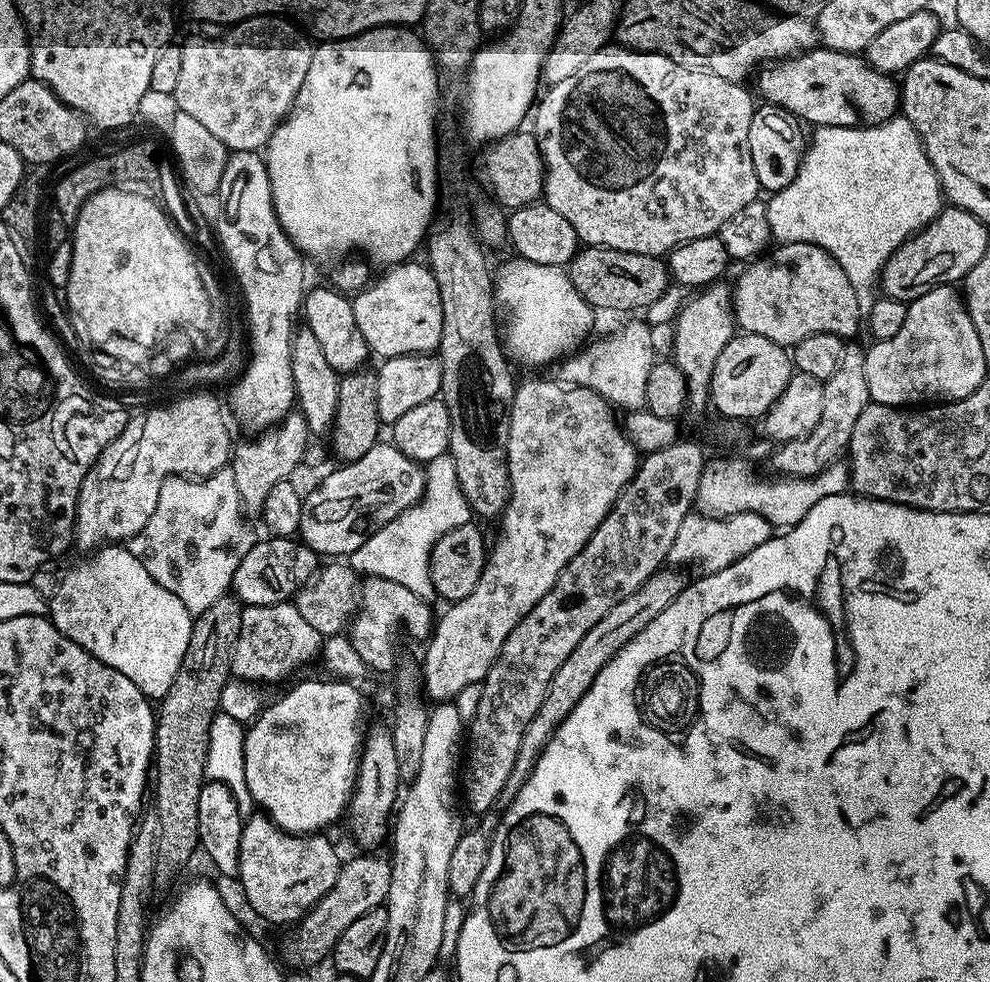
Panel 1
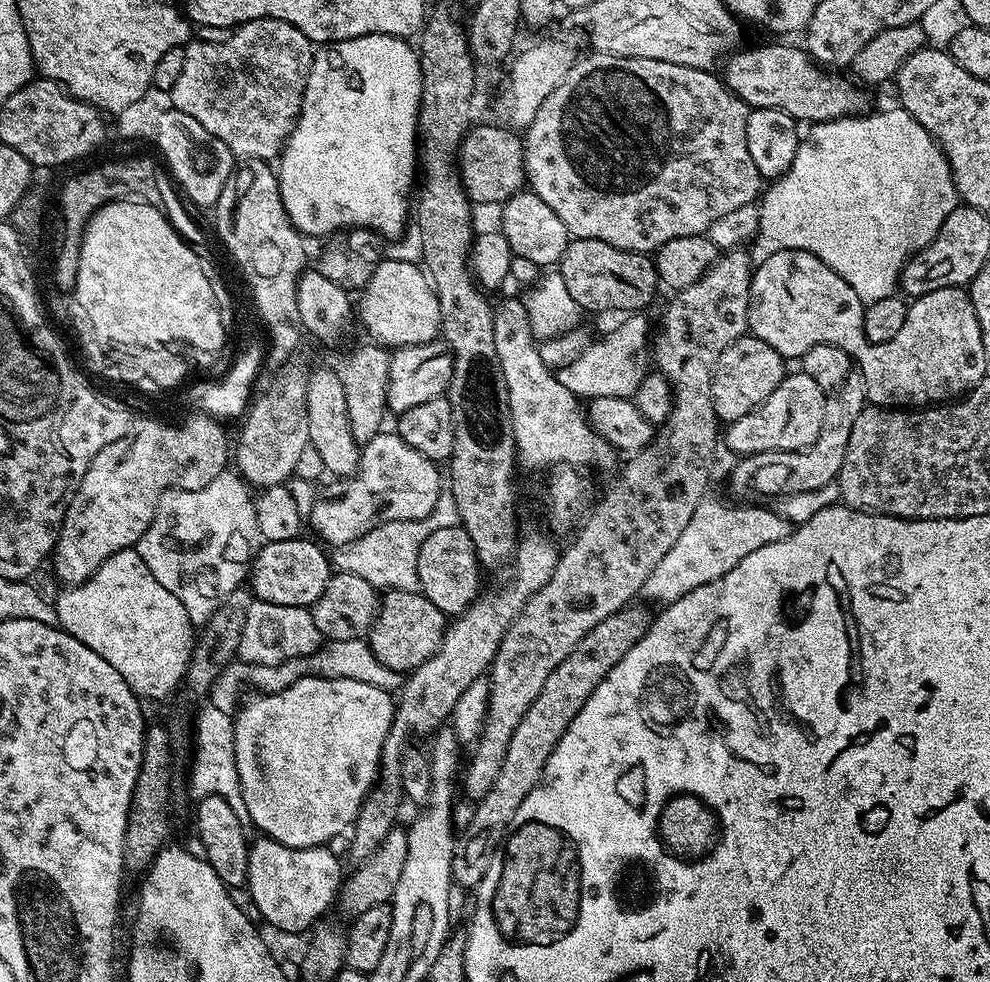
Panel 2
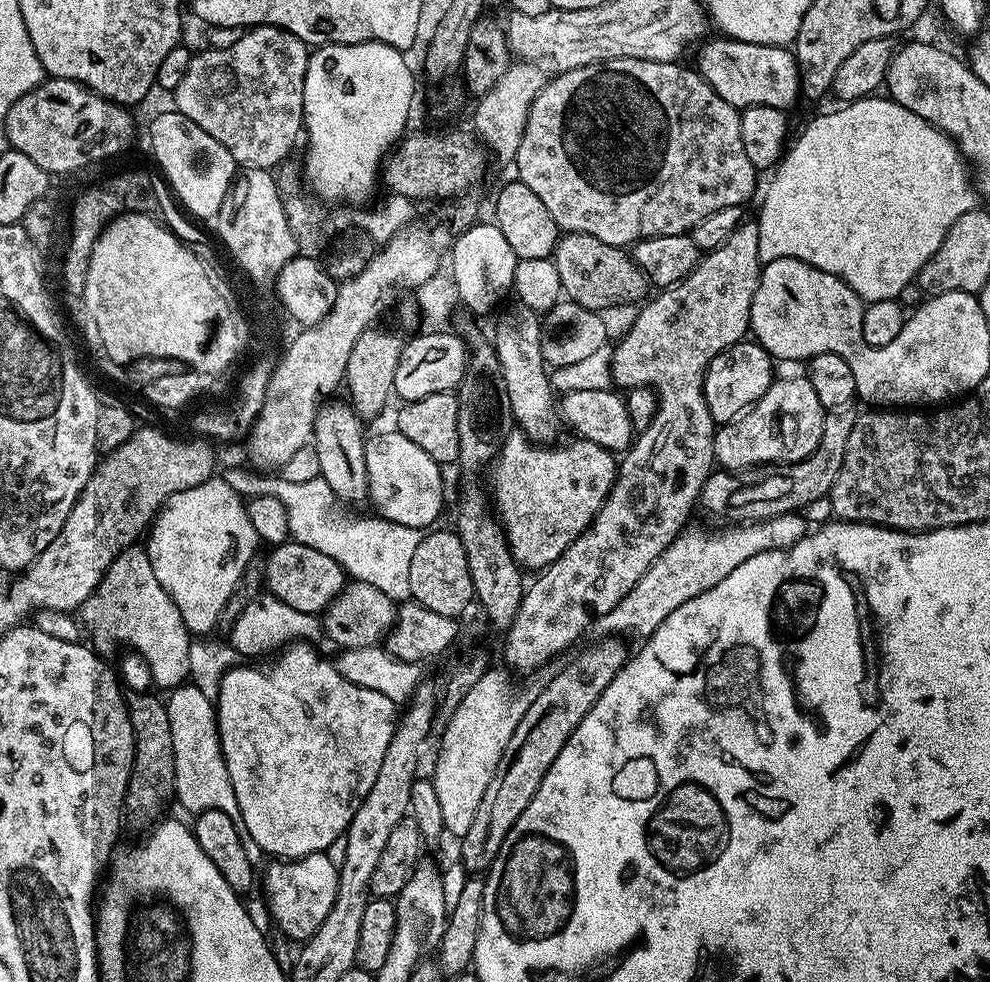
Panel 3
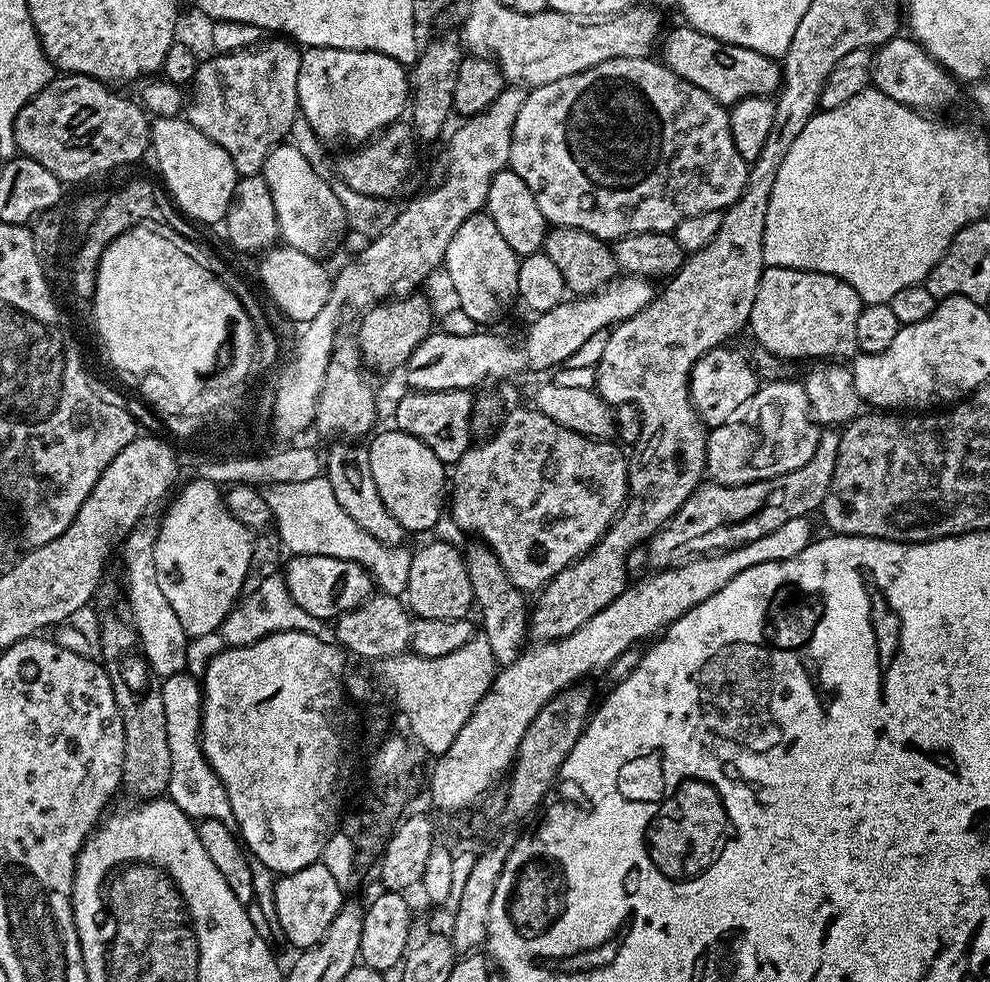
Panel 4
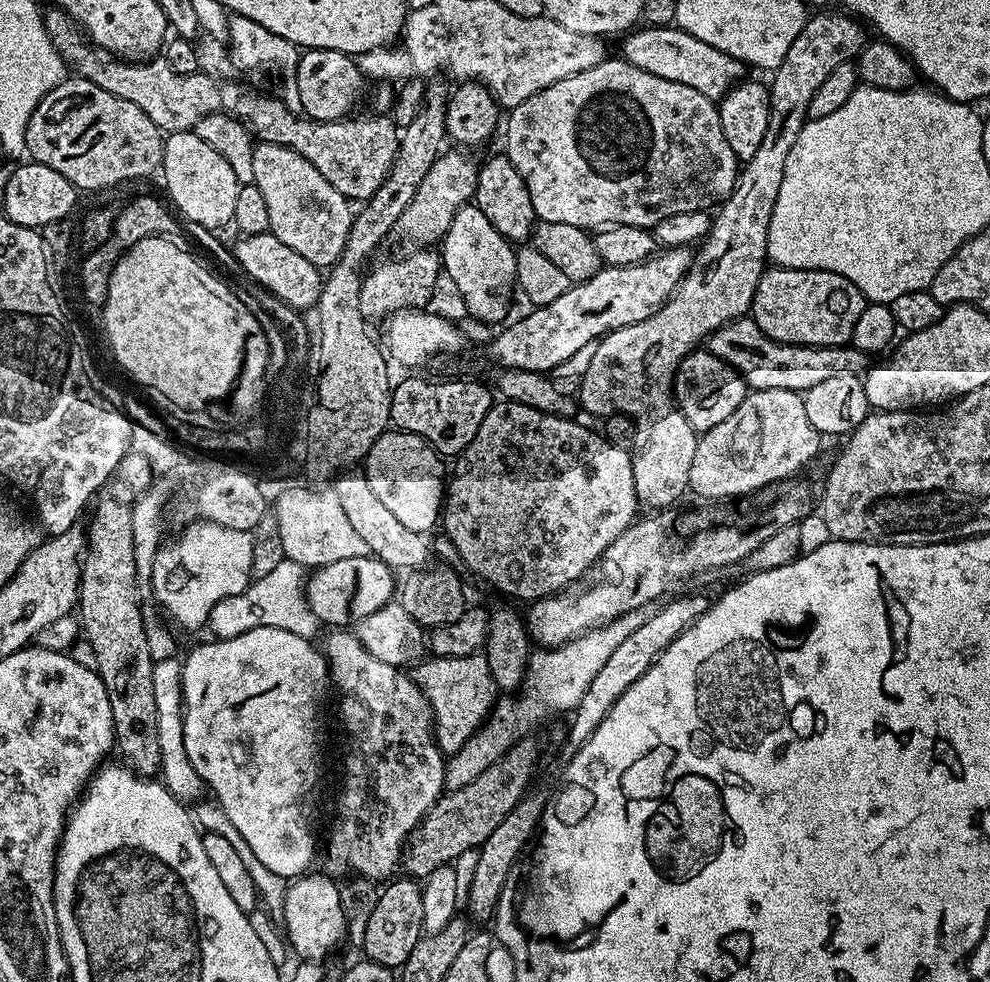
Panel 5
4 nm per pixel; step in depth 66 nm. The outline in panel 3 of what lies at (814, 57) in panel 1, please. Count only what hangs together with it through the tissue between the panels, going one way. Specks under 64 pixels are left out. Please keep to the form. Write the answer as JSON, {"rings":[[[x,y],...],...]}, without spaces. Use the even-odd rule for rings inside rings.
{"rings":[[[705,39],[695,49],[694,63],[695,71],[712,87],[714,94],[718,94],[718,98],[730,102],[730,106],[738,110],[754,106],[774,106],[788,110],[796,99],[801,99],[800,67],[796,64],[795,55],[787,47],[719,39]]]}

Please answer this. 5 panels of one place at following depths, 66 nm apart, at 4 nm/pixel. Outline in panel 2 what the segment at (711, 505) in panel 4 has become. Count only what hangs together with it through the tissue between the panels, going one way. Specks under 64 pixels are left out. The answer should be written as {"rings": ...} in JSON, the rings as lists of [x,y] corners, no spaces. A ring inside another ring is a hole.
{"rings":[[[859,374],[848,376],[844,385],[825,399],[822,430],[818,430],[818,438],[814,438],[809,448],[801,452],[759,452],[739,457],[728,476],[729,490],[736,496],[783,498],[837,483],[842,462],[846,462],[850,430],[854,430],[854,422],[865,407],[864,377]]]}

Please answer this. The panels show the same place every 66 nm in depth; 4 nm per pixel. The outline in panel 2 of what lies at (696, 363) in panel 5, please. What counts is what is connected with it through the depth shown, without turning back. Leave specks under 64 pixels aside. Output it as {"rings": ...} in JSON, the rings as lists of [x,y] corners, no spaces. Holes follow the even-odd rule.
{"rings":[[[739,336],[718,358],[712,370],[712,401],[717,421],[731,422],[753,412],[779,386],[786,375],[785,357],[780,356],[774,346],[766,346],[757,336]]]}

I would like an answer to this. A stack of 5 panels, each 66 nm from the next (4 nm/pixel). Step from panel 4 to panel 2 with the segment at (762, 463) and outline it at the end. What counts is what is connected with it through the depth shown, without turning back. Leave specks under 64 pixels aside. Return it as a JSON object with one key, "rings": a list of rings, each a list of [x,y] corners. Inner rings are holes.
{"rings":[[[796,370],[794,374],[785,375],[782,383],[776,387],[774,394],[770,394],[770,398],[766,398],[766,402],[762,402],[750,414],[746,414],[742,418],[731,421],[727,425],[728,433],[723,433],[722,440],[728,443],[728,448],[732,452],[736,452],[737,457],[749,456],[750,454],[758,454],[759,452],[801,452],[804,448],[809,448],[814,442],[814,438],[818,438],[818,430],[822,430],[822,410],[826,393],[822,390],[822,386],[818,386],[810,379],[810,374]]]}

